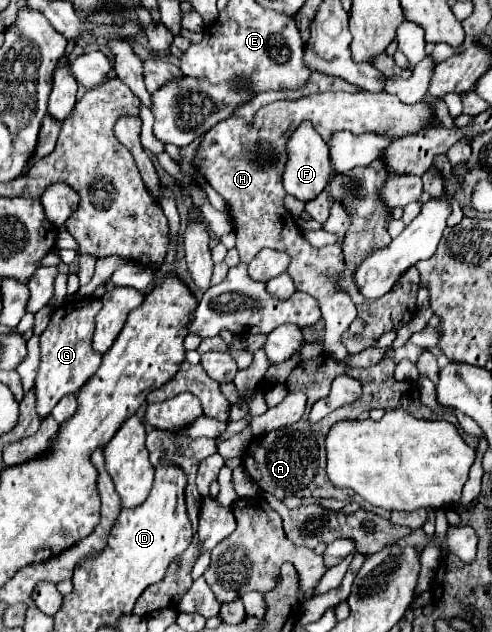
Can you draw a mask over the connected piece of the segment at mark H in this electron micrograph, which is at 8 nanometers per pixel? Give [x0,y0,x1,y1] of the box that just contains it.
[197,92,433,360]

